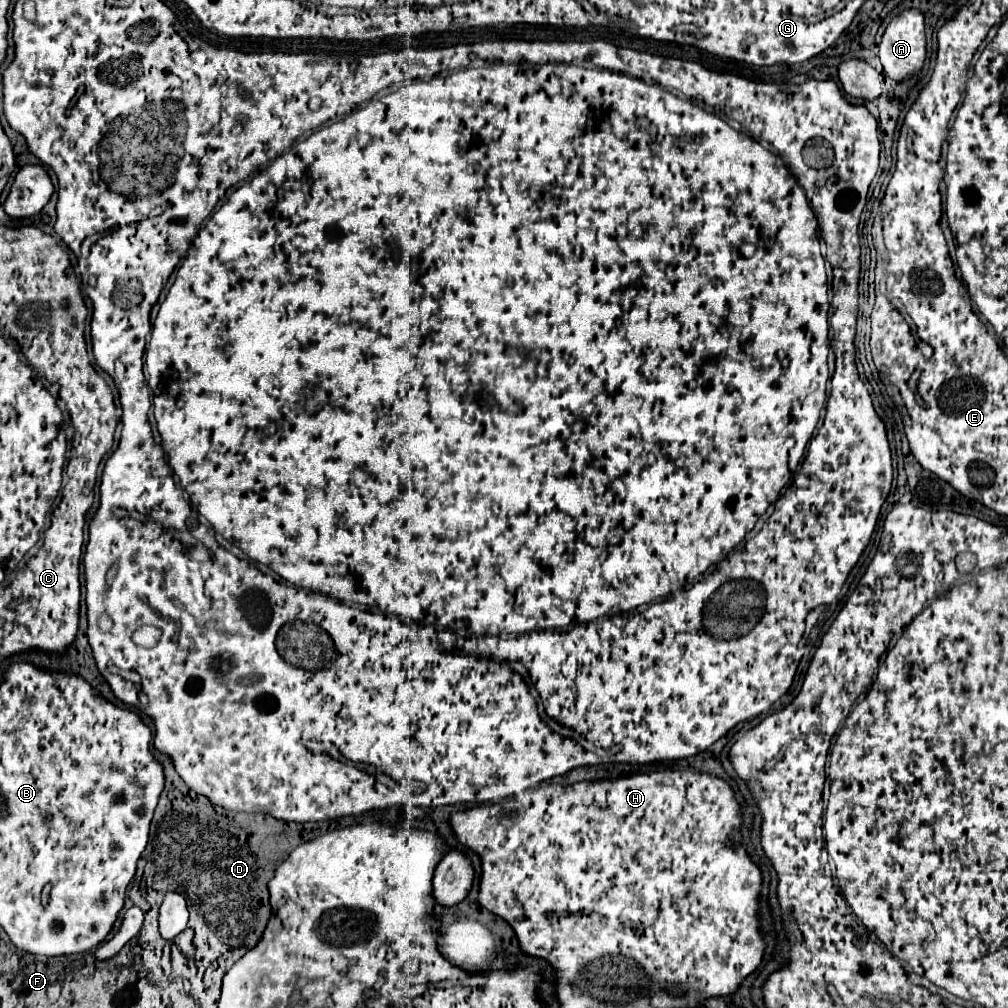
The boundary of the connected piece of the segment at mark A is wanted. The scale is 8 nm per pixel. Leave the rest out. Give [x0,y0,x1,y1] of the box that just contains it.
[879,10,925,82]

